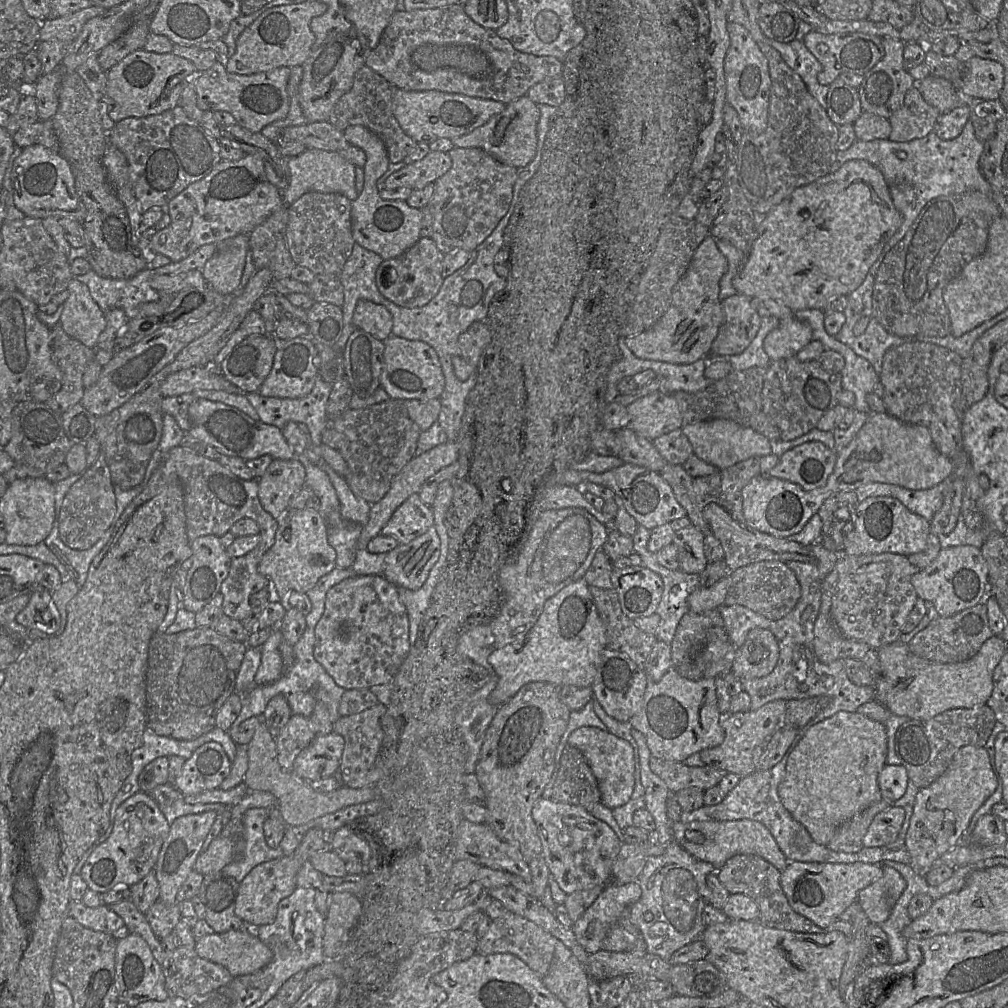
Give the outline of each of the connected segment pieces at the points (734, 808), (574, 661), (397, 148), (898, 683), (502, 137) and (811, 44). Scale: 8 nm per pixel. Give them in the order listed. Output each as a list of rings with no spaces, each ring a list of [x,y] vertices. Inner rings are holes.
[[[789,747],[781,760],[770,770],[762,773],[751,773],[743,780],[737,782],[733,791],[716,806],[702,806],[692,812],[682,812],[677,822],[731,822],[740,820],[753,820],[761,823],[772,835],[775,844],[788,864],[792,862],[804,863],[870,863],[881,864],[884,861],[895,861],[910,864],[911,857],[905,845],[905,835],[913,812],[916,794],[919,788],[909,780],[905,793],[901,798],[890,803],[891,806],[901,807],[904,810],[904,820],[897,839],[888,845],[879,847],[863,847],[855,853],[836,852],[825,845],[816,844],[806,830],[792,819],[780,802],[777,786],[782,778],[784,767],[789,754],[794,747]]]
[[[583,578],[572,582],[545,602],[536,624],[521,643],[506,645],[489,655],[488,663],[493,667],[498,682],[488,701],[500,707],[522,686],[534,681],[556,686],[591,687],[605,648],[606,629],[590,586]]]
[[[364,65],[355,74],[352,88],[335,104],[328,122],[341,131],[353,125],[367,128],[384,142],[390,163],[402,162],[418,143],[403,131],[394,116],[392,100],[396,89],[385,78]]]
[[[1001,636],[987,639],[970,659],[959,663],[937,663],[910,652],[908,645],[895,641],[877,649],[880,664],[875,700],[897,716],[910,720],[929,720],[955,708],[986,704],[993,690],[993,672],[1005,653],[1007,643]]]
[[[523,96],[507,104],[503,112],[484,125],[451,140],[454,147],[482,149],[506,165],[522,168],[528,165],[537,153],[539,119],[538,104],[528,96]]]
[[[812,30],[805,35],[803,43],[822,65],[817,79],[821,85],[825,86],[832,84],[842,73],[864,75],[884,56],[882,39],[863,33],[824,35],[817,30]]]

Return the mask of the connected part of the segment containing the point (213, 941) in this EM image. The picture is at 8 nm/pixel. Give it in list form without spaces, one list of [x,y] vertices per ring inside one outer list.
[[[240,930],[213,933],[196,940],[195,951],[225,967],[234,977],[255,973],[268,965],[273,953],[258,937]]]

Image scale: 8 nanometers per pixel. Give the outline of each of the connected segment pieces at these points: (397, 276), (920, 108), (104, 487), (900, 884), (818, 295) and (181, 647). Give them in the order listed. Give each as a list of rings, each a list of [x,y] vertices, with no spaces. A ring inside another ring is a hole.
[[[421,237],[403,254],[380,264],[376,271],[376,284],[380,293],[398,306],[415,308],[426,305],[439,292],[444,282],[444,255],[431,237]]]
[[[917,84],[910,88],[904,101],[888,119],[891,125],[890,141],[909,142],[933,132],[940,112],[922,97]]]
[[[100,451],[95,463],[68,490],[60,511],[59,533],[62,541],[73,549],[92,547],[112,524],[116,514],[114,484],[111,480],[105,454]]]
[[[883,865],[883,875],[861,890],[856,902],[866,913],[870,923],[881,925],[906,888],[903,876],[894,868]]]
[[[865,160],[847,161],[836,172],[796,188],[766,214],[747,245],[732,285],[738,294],[770,298],[793,312],[822,310],[833,299],[851,294],[863,283],[902,220],[882,172]]]
[[[196,627],[174,634],[156,631],[149,643],[146,673],[146,727],[155,734],[189,741],[216,727],[216,718],[226,700],[235,693],[235,683],[247,650],[244,642],[229,639],[212,627]]]

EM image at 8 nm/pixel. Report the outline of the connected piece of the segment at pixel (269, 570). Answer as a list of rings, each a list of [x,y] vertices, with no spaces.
[[[303,508],[287,510],[279,519],[279,526],[275,534],[275,542],[263,555],[258,571],[266,576],[271,584],[273,597],[285,603],[285,599],[292,591],[306,593],[325,574],[336,567],[336,552],[329,544],[326,533],[326,522],[319,510]]]

